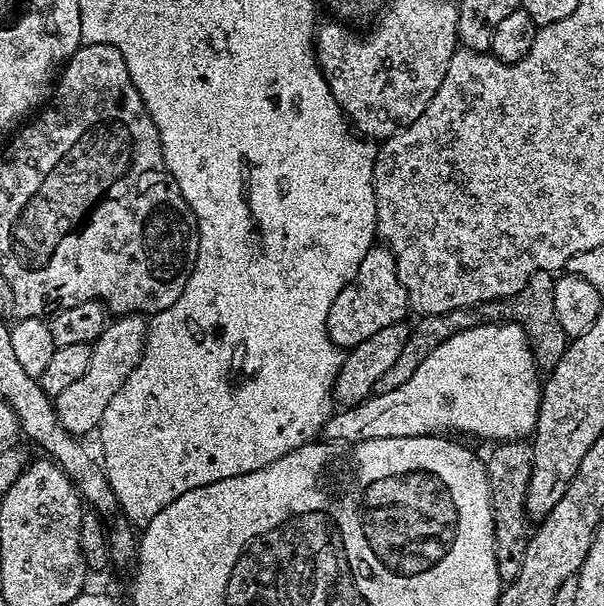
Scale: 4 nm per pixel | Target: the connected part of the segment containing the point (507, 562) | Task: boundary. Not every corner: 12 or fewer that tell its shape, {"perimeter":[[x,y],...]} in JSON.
{"perimeter":[[531,444],[488,456],[497,574],[511,584],[529,539]]}

